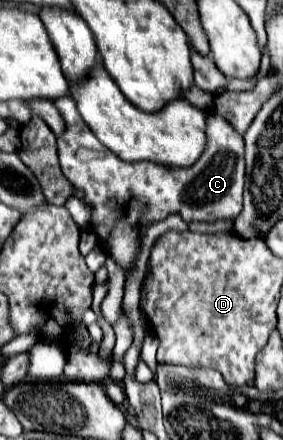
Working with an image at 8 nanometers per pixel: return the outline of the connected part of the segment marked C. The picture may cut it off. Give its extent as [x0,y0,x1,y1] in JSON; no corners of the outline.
[53,95,245,271]

